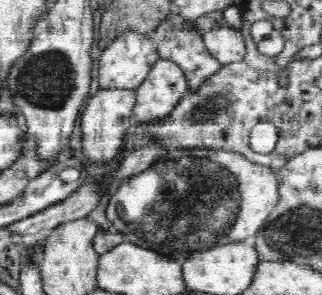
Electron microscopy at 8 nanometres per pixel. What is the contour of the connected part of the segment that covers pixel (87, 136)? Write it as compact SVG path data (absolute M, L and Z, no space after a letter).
M99 89L90 97L81 116L81 152L87 162L111 164L120 154L127 128L136 106L136 92L131 89Z

